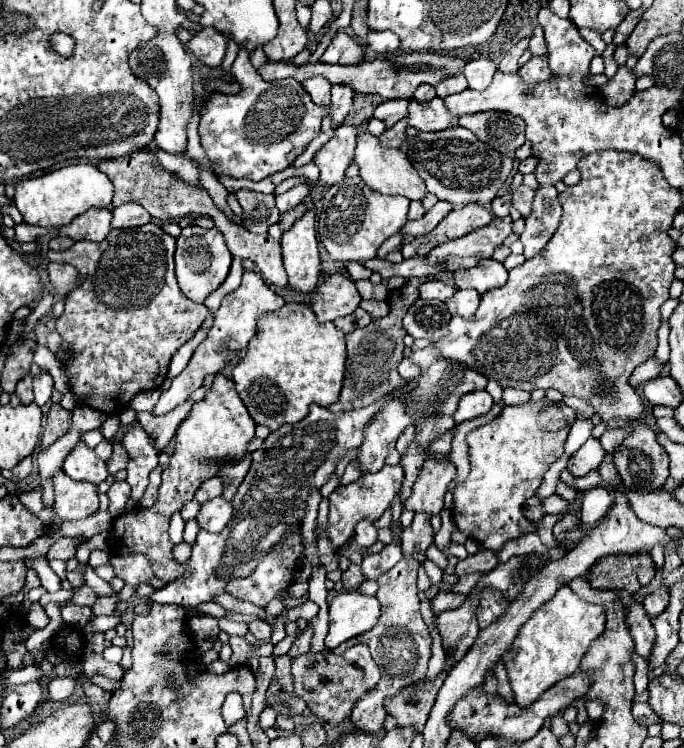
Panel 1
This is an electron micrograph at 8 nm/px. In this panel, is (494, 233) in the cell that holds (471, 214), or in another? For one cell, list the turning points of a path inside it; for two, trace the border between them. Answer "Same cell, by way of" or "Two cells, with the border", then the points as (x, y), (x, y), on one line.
Two cells, with the border (431, 251), (442, 243), (450, 242), (452, 239), (459, 239), (469, 235), (472, 231), (476, 231), (476, 229), (488, 226), (495, 218)

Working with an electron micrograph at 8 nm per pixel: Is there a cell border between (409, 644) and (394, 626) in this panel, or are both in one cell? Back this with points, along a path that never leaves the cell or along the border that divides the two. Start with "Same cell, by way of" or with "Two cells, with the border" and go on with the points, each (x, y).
Same cell, by way of (401, 634)

